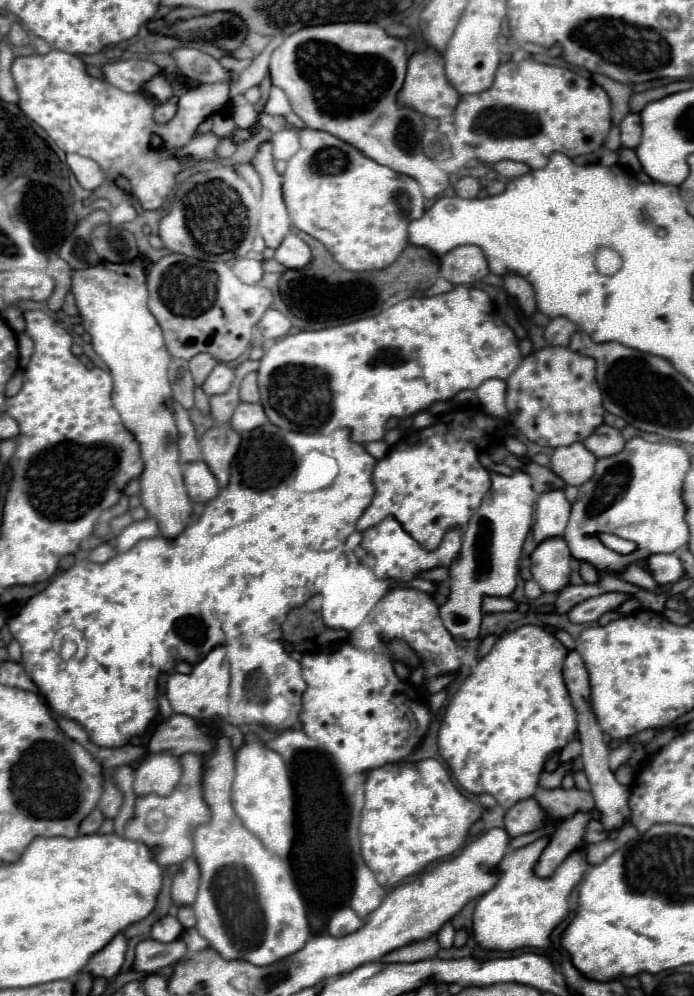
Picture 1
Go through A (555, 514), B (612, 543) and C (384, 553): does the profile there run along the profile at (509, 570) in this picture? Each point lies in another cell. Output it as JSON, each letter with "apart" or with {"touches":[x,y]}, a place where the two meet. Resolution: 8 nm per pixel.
{"A":{"touches":[533,515]},"B":"apart","C":{"touches":[460,548]}}

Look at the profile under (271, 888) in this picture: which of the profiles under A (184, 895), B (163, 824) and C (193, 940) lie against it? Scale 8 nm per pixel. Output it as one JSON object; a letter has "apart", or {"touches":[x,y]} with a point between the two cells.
{"A":{"touches":[199,878]},"B":{"touches":[206,803]},"C":{"touches":[202,935]}}

